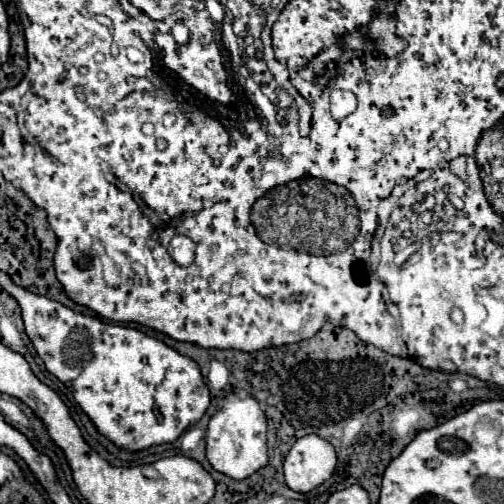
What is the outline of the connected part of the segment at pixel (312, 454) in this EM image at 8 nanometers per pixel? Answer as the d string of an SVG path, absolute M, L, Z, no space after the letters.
M306 435L300 437L286 455L284 477L292 489L308 493L330 479L334 467L336 453L332 445L318 435Z

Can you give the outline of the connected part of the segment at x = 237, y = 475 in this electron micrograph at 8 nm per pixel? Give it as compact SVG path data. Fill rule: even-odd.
M228 395L224 407L210 419L206 431L206 459L210 465L236 481L242 481L256 473L268 461L266 447L266 415L254 397Z

